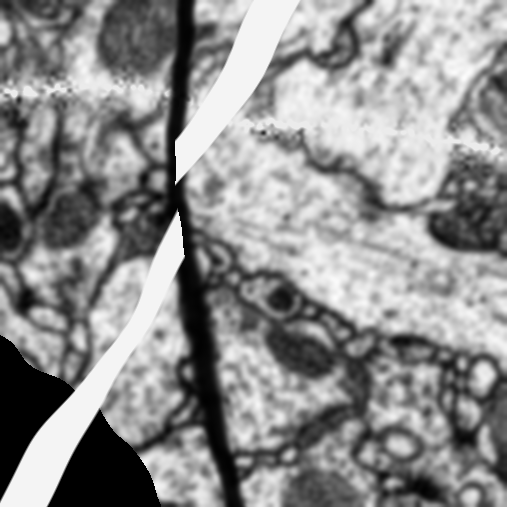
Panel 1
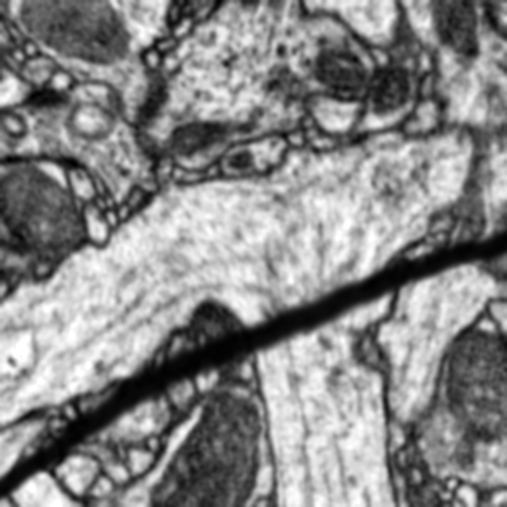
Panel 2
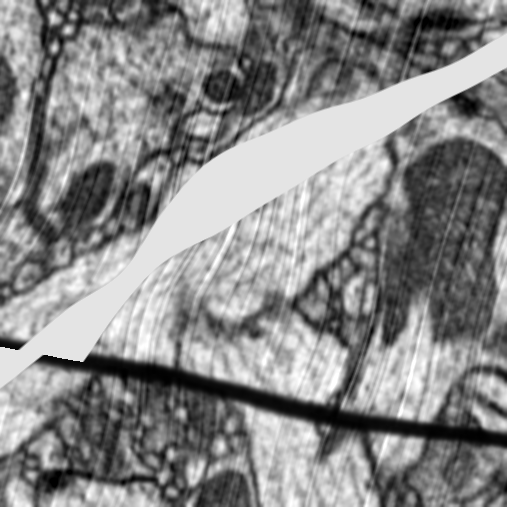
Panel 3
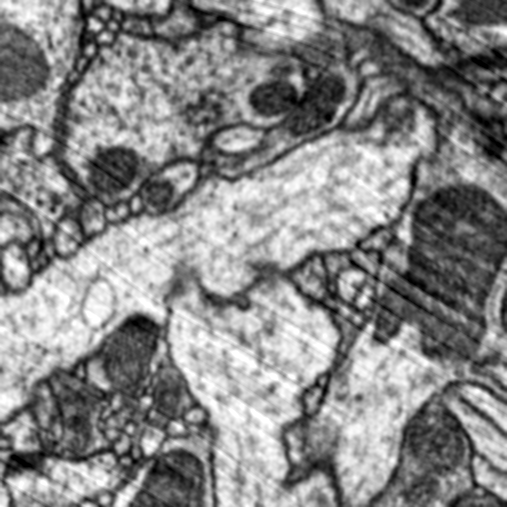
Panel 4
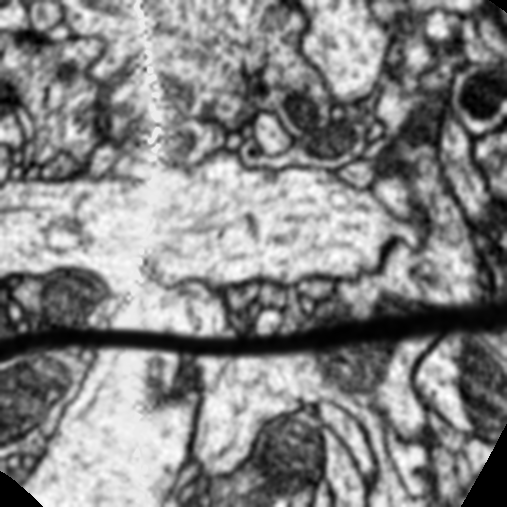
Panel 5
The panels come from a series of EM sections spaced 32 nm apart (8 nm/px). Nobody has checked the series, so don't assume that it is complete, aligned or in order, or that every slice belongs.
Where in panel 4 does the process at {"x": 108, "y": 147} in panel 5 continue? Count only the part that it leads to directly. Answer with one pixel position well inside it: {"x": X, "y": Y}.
{"x": 92, "y": 219}

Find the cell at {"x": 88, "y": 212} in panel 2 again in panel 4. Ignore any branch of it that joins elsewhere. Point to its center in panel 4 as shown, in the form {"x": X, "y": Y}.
{"x": 15, "y": 268}

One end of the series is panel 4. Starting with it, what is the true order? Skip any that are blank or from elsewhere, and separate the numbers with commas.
4, 3, 5, 1, 2

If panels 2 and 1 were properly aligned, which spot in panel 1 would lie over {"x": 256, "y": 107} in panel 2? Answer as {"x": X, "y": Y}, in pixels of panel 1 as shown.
{"x": 229, "y": 333}

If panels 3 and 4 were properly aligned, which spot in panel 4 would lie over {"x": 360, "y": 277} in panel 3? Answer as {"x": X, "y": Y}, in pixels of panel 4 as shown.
{"x": 358, "y": 276}

